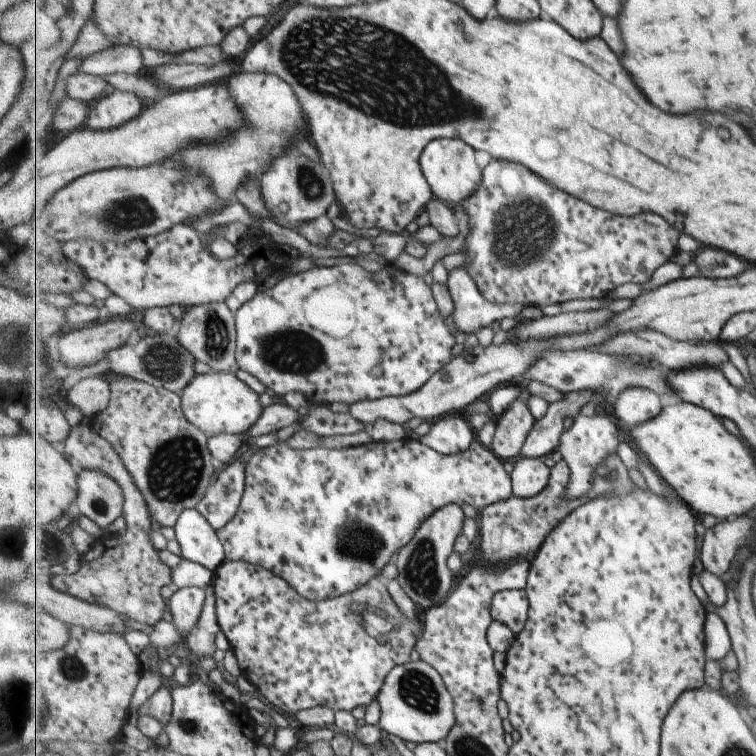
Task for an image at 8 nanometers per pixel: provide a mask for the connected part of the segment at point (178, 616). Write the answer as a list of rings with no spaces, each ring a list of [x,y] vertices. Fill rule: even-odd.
[[[196,586],[180,587],[169,599],[169,612],[184,637],[193,632],[204,611],[206,590]]]

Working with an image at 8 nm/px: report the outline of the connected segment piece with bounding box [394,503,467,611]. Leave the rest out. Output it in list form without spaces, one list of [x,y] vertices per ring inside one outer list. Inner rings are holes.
[[[452,503],[445,506],[425,520],[415,539],[395,556],[394,563],[399,573],[397,580],[421,611],[444,604],[455,585],[455,576],[448,561],[455,552],[457,536],[463,533],[466,517],[461,505]]]

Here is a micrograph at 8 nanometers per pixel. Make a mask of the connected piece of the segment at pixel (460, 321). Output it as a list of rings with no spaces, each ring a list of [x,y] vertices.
[[[464,266],[448,272],[446,285],[455,303],[454,329],[464,334],[476,335],[481,328],[489,328],[492,322],[502,318],[518,321],[523,312],[524,304],[500,305],[487,300]]]

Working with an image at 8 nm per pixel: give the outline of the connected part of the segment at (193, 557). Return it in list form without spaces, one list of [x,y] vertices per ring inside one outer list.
[[[187,508],[172,528],[183,559],[202,564],[213,572],[226,561],[225,548],[216,528],[199,510]]]

